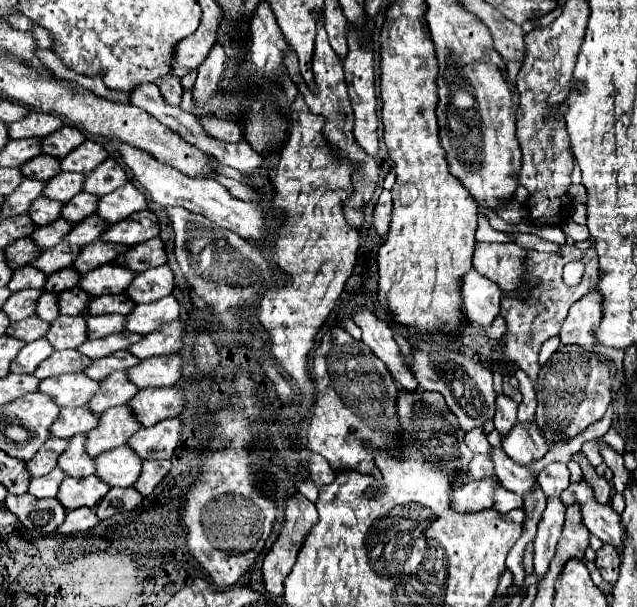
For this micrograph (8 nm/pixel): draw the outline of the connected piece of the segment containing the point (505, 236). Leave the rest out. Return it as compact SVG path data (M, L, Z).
M479 213L478 214L478 227L475 234L477 242L497 242L497 243L510 243L514 242L511 235L505 232L494 230L486 217Z

